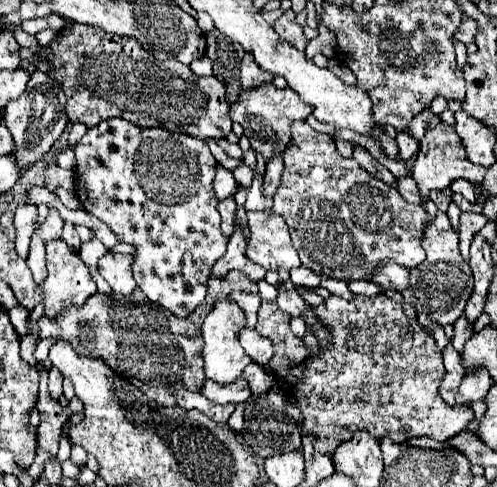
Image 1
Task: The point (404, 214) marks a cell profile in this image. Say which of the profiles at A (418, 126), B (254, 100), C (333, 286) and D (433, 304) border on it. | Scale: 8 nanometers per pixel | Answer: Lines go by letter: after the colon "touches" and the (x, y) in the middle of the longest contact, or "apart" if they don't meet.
A: apart
B: touches (291, 139)
C: touches (339, 279)
D: touches (422, 246)

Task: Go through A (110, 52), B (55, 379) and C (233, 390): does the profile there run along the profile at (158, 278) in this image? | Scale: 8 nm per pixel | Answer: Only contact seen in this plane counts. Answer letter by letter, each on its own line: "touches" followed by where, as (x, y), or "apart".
A: touches (148, 127)
B: apart
C: apart

